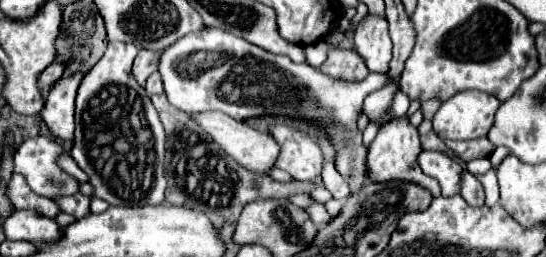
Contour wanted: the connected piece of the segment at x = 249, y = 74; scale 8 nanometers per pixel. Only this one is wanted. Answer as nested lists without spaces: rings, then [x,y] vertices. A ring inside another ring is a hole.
[[[213,26],[179,38],[159,54],[157,66],[169,102],[187,114],[219,110],[235,120],[259,114],[289,114],[319,122],[331,134],[337,152],[337,170],[345,176],[351,192],[369,182],[365,180],[365,154],[359,154],[365,146],[357,130],[357,114],[365,96],[389,82],[387,76],[369,73],[365,80],[355,84],[357,88],[349,88],[347,82],[329,78],[309,64],[295,64],[287,56],[271,54]]]

